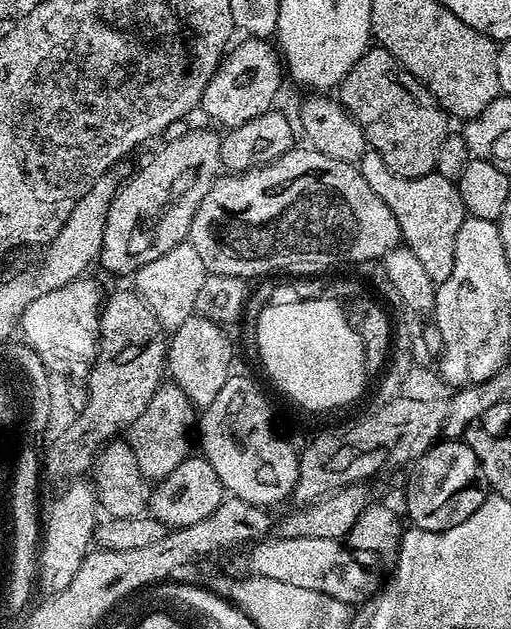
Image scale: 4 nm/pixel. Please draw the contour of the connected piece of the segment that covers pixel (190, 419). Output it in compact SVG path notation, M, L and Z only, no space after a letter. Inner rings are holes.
M167 381L157 388L148 407L127 429L127 440L144 480L157 483L169 476L176 465L190 456L191 427L196 424L197 409L185 393L172 381Z

